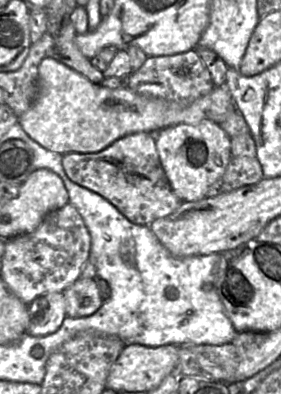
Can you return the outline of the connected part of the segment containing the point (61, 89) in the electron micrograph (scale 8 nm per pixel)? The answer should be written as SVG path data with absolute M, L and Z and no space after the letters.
M45 58L40 63L38 83L37 98L28 110L18 117L18 122L33 140L44 148L61 155L70 152L99 152L126 135L143 131L160 131L181 123L197 124L211 121L219 125L227 117L227 112L233 111L236 107L232 96L225 89L225 85L223 87L215 86L209 94L191 102L169 101L138 94L128 87L110 89L101 83L93 83L85 76L52 58Z

